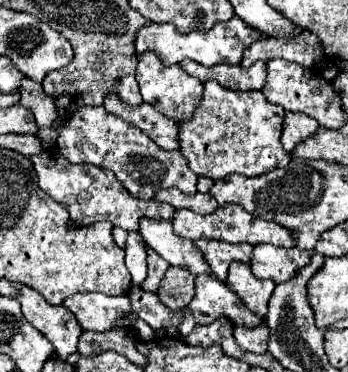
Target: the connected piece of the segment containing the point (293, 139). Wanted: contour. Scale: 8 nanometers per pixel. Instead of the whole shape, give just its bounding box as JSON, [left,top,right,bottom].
[282,112,318,152]

